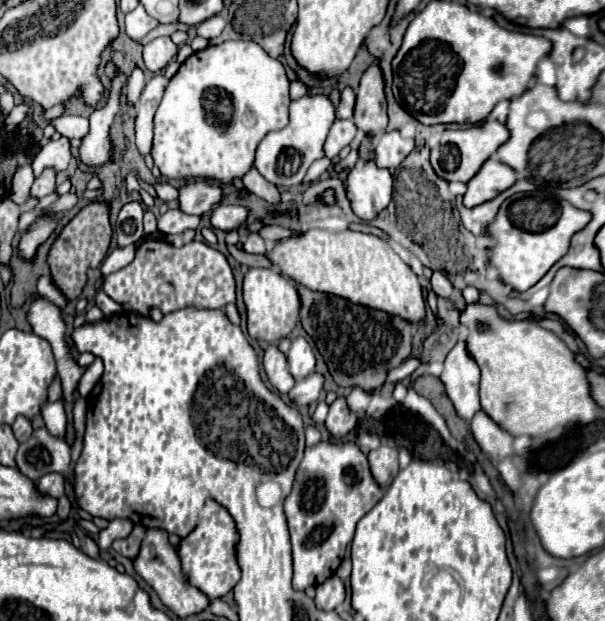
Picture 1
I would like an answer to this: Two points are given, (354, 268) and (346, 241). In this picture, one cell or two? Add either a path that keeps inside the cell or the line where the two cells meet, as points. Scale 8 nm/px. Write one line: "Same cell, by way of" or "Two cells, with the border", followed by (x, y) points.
Same cell, by way of (357, 264)

